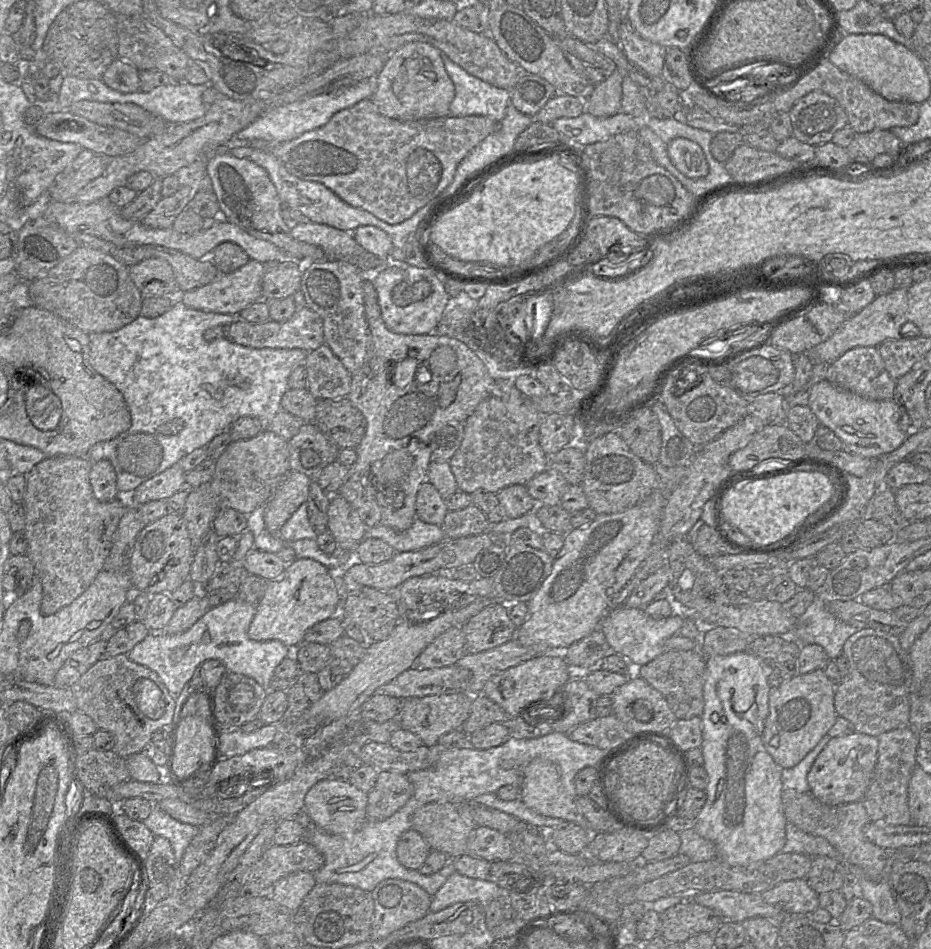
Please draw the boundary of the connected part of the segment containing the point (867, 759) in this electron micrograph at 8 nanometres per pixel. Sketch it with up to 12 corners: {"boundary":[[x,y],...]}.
{"boundary":[[833,737],[808,775],[809,792],[837,806],[862,801],[878,738]]}

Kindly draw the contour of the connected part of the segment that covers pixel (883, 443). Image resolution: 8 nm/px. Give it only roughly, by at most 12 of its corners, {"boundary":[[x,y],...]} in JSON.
{"boundary":[[824,379],[808,406],[843,449],[871,459],[908,436],[894,399]]}

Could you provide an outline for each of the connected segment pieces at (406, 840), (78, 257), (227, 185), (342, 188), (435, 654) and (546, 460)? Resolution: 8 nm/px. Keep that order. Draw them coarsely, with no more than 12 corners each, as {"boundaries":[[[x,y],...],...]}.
{"boundaries":[[[414,829],[401,835],[398,861],[419,870],[431,851]],[[77,247],[28,283],[35,306],[87,333],[142,311],[129,267]],[[208,155],[222,219],[301,263],[326,259],[293,238],[263,167]],[[371,99],[288,142],[294,176],[399,224],[499,122],[401,121]],[[462,627],[422,651],[414,667],[451,666],[466,653]],[[513,385],[465,420],[449,460],[458,490],[527,486],[550,457],[543,416]]]}

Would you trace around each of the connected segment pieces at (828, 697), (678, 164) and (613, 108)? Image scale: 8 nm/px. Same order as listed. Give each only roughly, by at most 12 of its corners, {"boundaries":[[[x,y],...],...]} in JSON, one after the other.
{"boundaries":[[[823,669],[771,688],[762,742],[782,769],[835,724]],[[687,138],[667,144],[675,167],[702,178],[709,165],[699,144]],[[614,71],[583,99],[596,117],[621,111],[623,77]]]}

